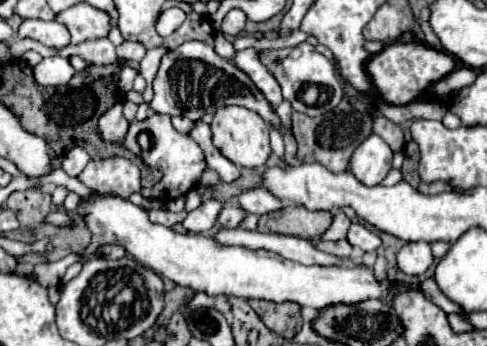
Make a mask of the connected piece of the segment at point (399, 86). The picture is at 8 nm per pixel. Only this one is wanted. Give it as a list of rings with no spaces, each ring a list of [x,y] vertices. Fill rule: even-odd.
[[[390,43],[380,53],[374,53],[366,61],[366,71],[372,85],[378,89],[382,99],[390,105],[406,105],[416,101],[424,91],[428,91],[436,81],[454,71],[452,55],[436,51],[426,43]]]

